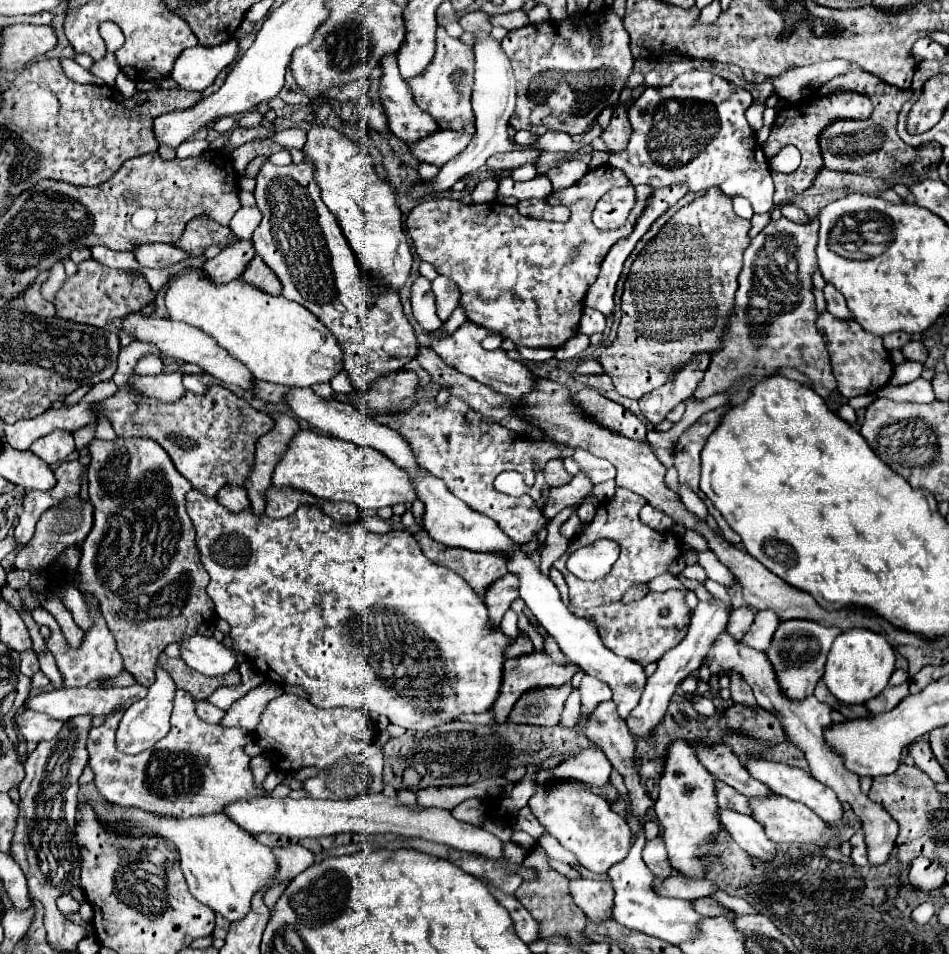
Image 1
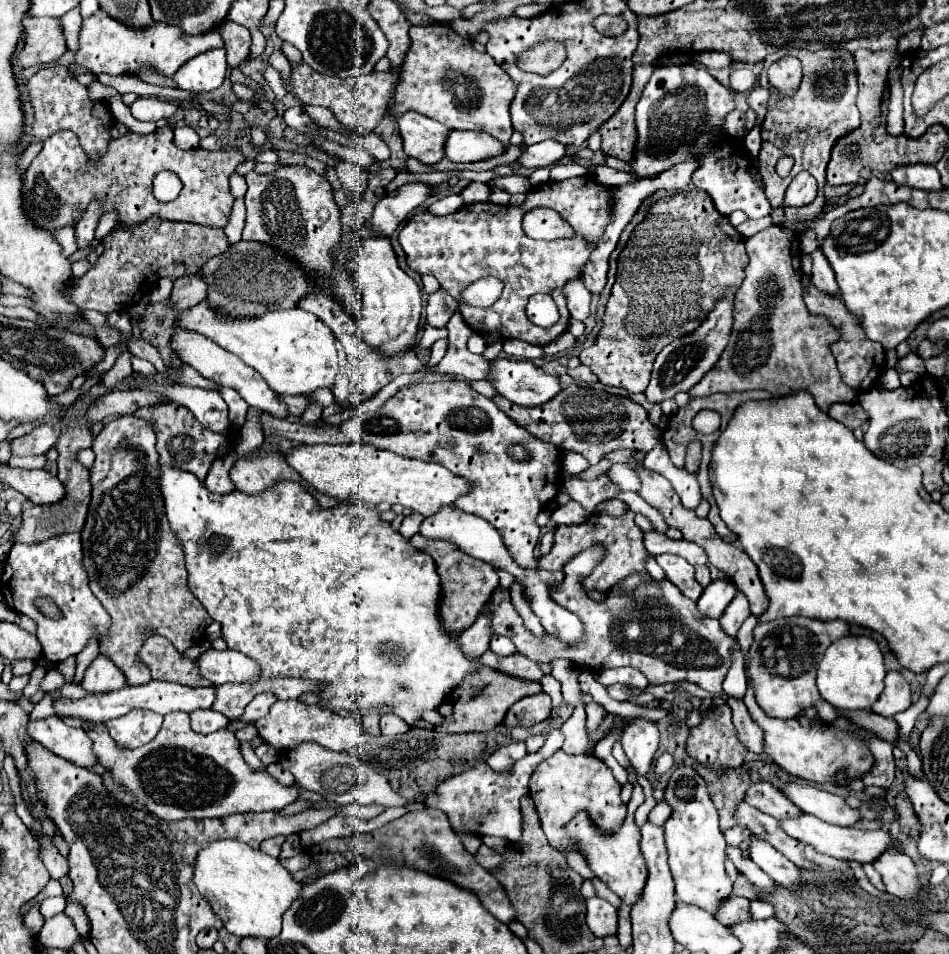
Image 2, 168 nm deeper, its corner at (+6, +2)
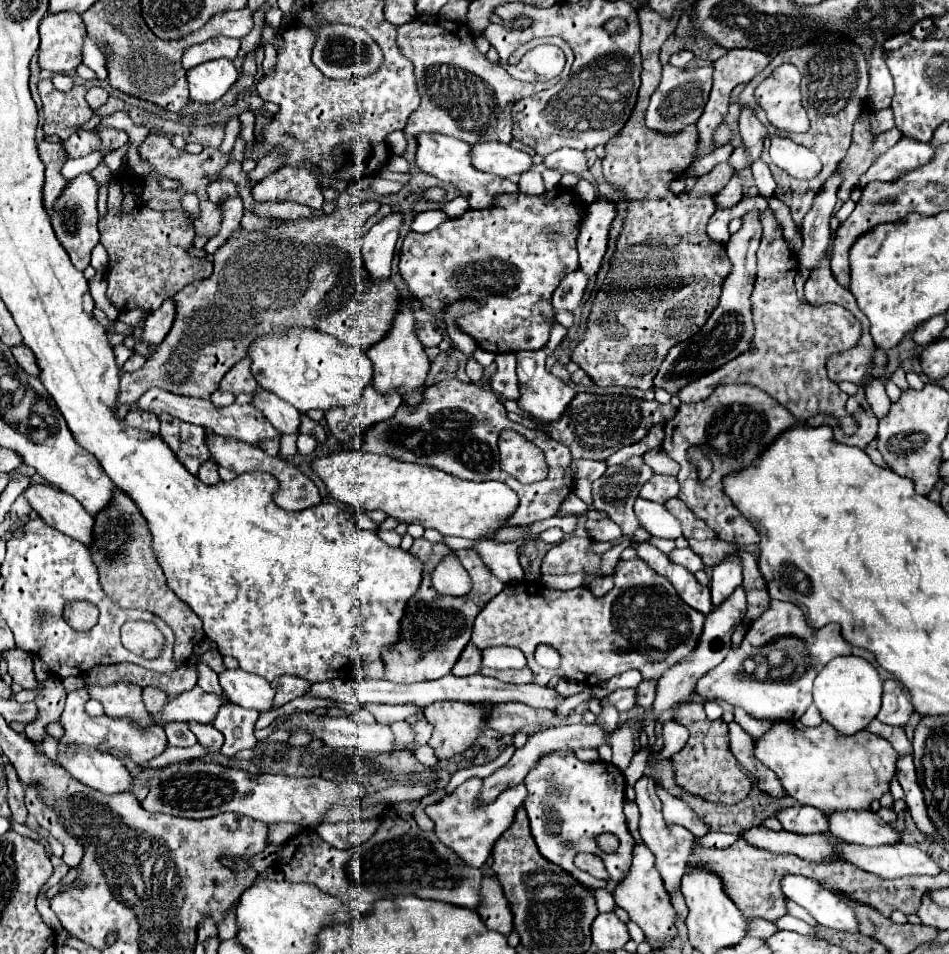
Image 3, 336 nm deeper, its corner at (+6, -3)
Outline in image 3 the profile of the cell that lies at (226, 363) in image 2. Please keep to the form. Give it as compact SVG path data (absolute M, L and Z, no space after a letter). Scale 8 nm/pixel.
M261 392L253 400L255 408L259 408L265 418L281 432L281 434L297 434L301 426L301 412L291 404L283 402L273 392Z

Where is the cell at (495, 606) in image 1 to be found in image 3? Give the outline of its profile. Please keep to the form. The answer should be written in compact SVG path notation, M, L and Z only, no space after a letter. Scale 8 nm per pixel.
M469 642L451 672L453 672L455 676L471 676L471 674L477 674L479 670L481 670L481 650L477 650L477 648Z

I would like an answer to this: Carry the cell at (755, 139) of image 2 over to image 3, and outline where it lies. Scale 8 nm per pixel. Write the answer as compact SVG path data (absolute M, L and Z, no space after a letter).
M759 158L759 160L755 162L755 166L751 166L751 170L753 170L753 178L755 178L755 184L757 184L759 194L761 194L763 198L767 198L767 200L773 198L777 184L775 184L775 180L773 180L773 176L771 176L767 164Z

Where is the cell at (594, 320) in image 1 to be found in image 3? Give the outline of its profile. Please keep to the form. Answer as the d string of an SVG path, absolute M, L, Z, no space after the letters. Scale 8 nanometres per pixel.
M575 270L563 278L563 282L557 286L553 294L553 308L563 308L563 310L575 310L583 298L587 286L587 276L583 270Z

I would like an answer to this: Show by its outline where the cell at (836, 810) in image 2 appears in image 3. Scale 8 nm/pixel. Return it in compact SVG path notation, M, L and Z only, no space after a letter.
M847 810L831 814L829 832L845 842L861 846L889 846L901 842L901 834L871 810Z

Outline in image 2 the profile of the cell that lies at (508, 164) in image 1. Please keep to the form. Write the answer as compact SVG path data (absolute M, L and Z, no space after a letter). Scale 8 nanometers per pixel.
M549 139L549 141L541 141L541 143L525 147L525 153L519 157L517 163L521 167L539 169L539 167L555 165L561 157L565 157L565 145Z

